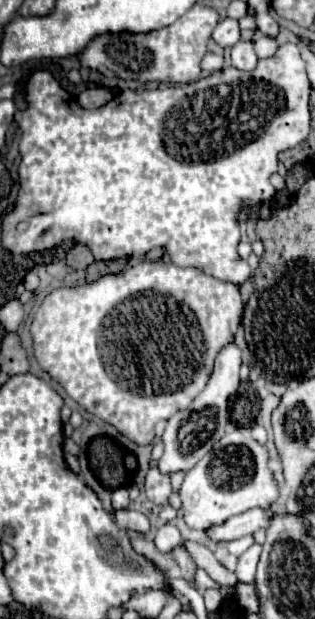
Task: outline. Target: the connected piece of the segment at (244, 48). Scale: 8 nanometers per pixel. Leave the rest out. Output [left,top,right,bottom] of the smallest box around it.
[231,40,257,70]

